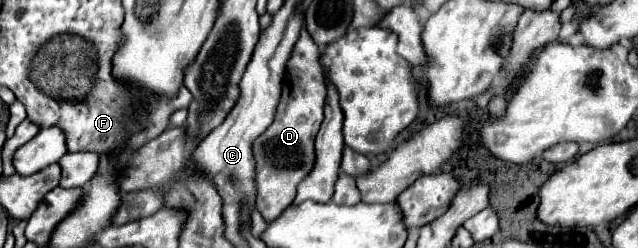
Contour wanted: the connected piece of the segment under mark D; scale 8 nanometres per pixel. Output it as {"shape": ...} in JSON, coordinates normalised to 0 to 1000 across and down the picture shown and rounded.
{"shape":[[[472,117],[472,141],[459,190],[459,222],[450,254],[444,383],[434,423],[431,488],[422,520],[403,552],[400,625],[403,625],[403,851],[422,899],[440,867],[462,802],[466,746],[481,714],[494,657],[494,544],[506,480],[506,423],[513,391],[513,343],[506,270],[500,262],[500,190],[491,173],[487,141]]]}

